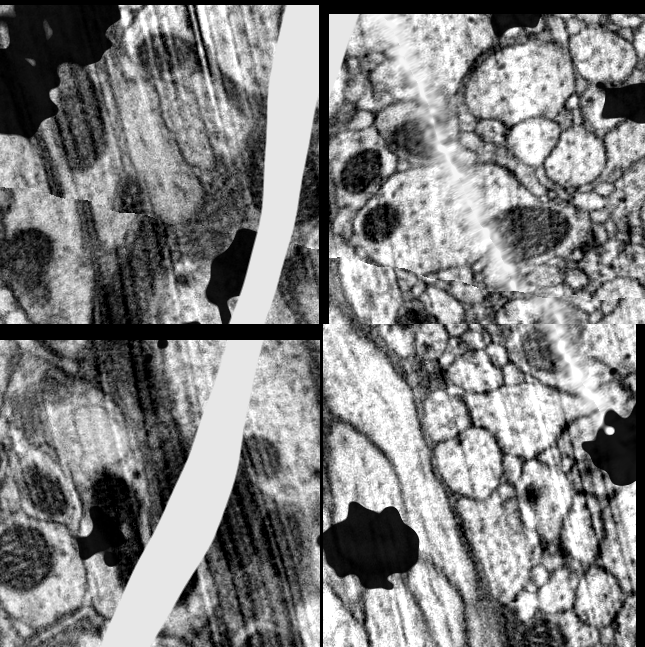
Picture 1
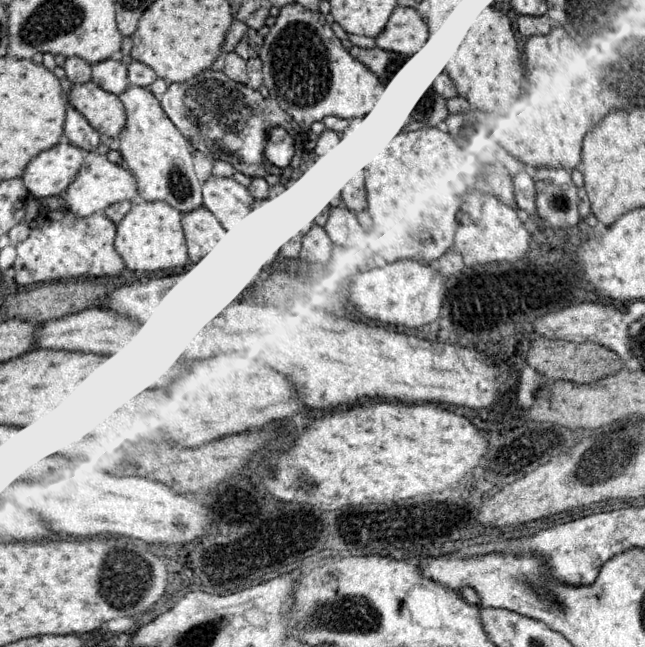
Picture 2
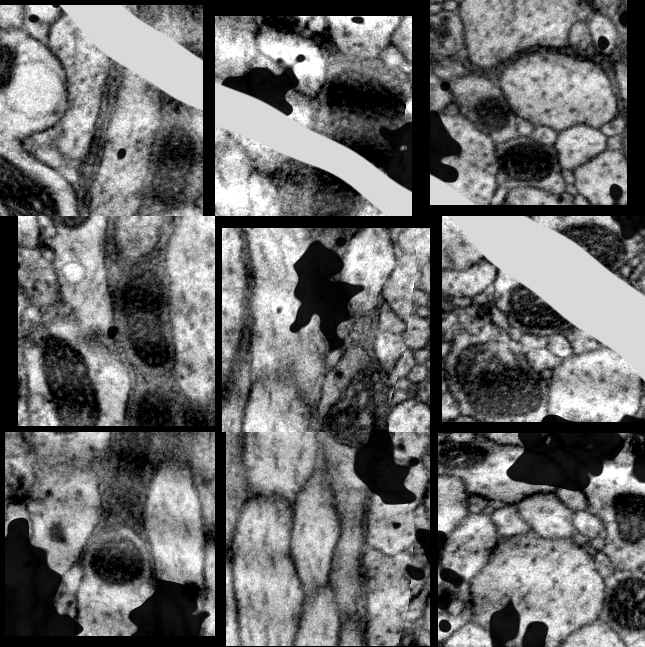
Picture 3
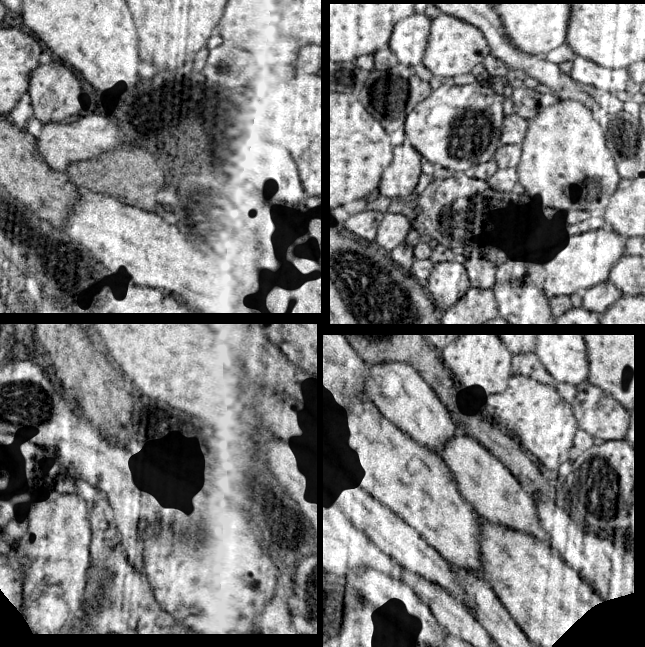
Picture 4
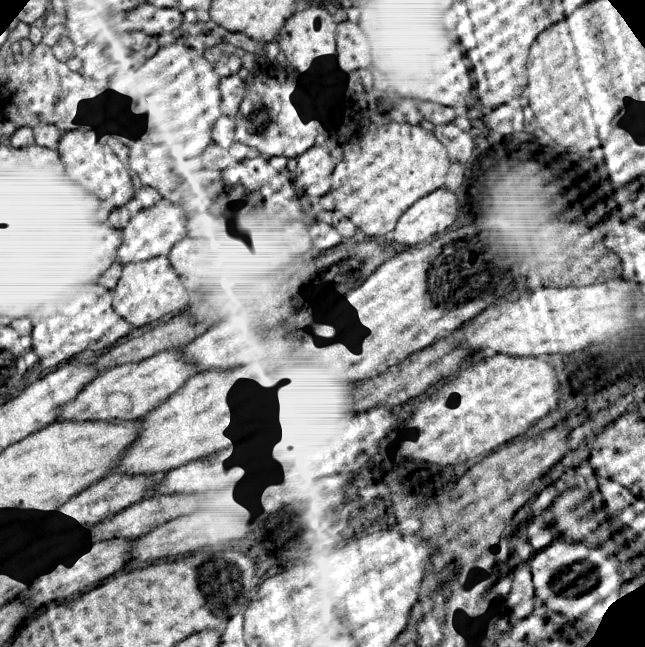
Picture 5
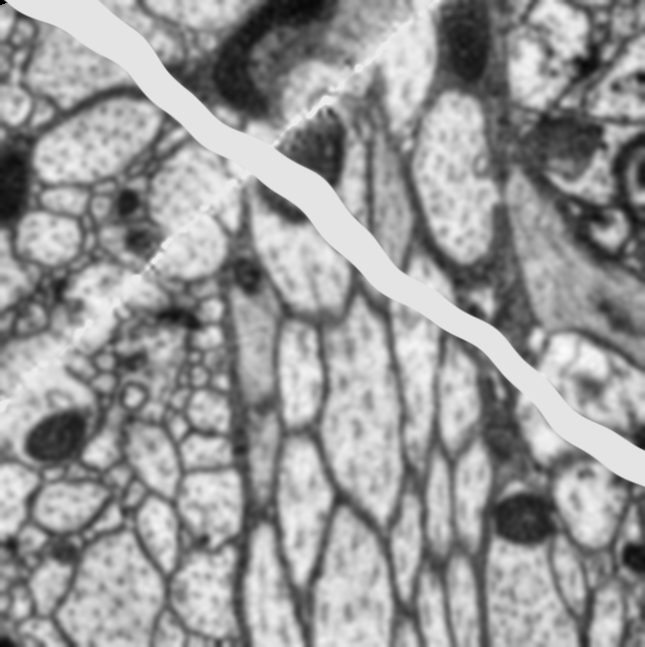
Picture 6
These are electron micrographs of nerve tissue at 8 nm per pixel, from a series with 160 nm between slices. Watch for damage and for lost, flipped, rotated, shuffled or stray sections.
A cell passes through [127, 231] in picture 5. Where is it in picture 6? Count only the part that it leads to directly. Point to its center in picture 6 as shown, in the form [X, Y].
[151, 456]

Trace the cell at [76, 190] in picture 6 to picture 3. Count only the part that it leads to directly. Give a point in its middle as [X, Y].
[575, 146]

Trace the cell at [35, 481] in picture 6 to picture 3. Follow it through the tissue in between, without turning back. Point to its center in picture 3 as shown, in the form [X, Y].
[643, 506]

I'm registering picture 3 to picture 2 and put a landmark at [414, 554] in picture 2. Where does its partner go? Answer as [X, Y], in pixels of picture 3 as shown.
[106, 294]

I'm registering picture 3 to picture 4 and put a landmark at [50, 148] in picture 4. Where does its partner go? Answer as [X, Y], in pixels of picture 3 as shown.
[260, 20]

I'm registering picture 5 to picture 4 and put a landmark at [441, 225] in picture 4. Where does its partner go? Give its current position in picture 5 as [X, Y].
[251, 211]

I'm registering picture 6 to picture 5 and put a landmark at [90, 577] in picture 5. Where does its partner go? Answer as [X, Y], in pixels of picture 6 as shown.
[472, 644]

